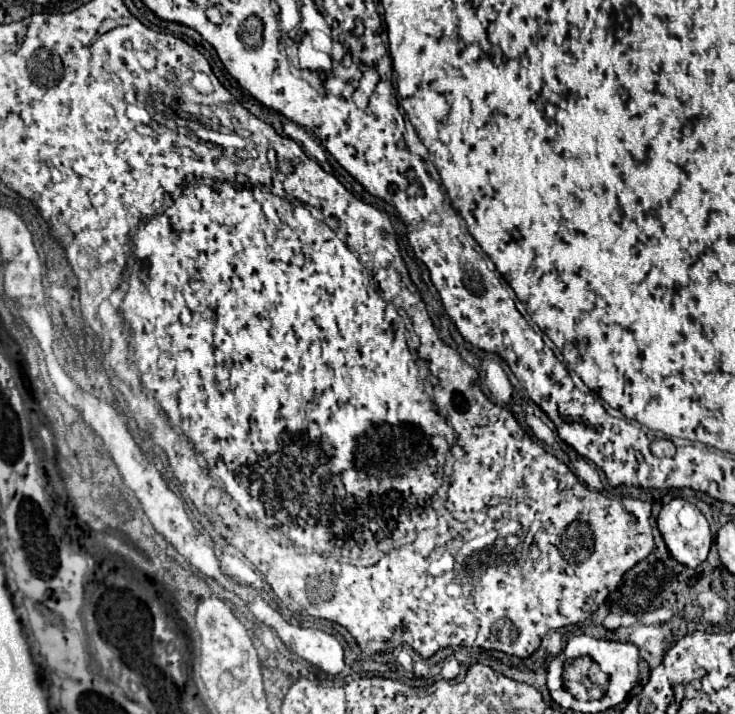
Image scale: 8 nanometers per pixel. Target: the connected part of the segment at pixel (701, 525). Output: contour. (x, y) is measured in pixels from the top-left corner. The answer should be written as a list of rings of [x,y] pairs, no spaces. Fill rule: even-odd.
[[[674,498],[670,500],[658,514],[656,518],[656,526],[664,538],[664,544],[666,548],[670,550],[670,554],[684,566],[688,568],[696,568],[698,564],[702,564],[708,556],[708,550],[710,550],[710,544],[712,544],[712,532],[708,528],[708,522],[704,518],[704,514],[694,506],[690,504],[688,500],[682,500],[682,498]]]

